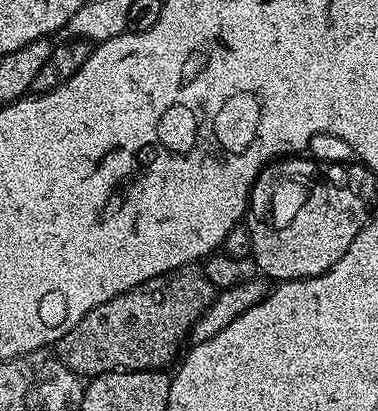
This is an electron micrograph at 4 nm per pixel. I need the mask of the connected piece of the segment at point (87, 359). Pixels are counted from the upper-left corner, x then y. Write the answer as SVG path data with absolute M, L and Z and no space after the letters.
M185 264L183 268L174 268L88 310L68 334L59 338L57 358L83 378L102 376L106 372L165 369L165 364L173 365L179 359L183 351L181 340L189 337L196 318L208 310L215 295L216 290L201 267Z

